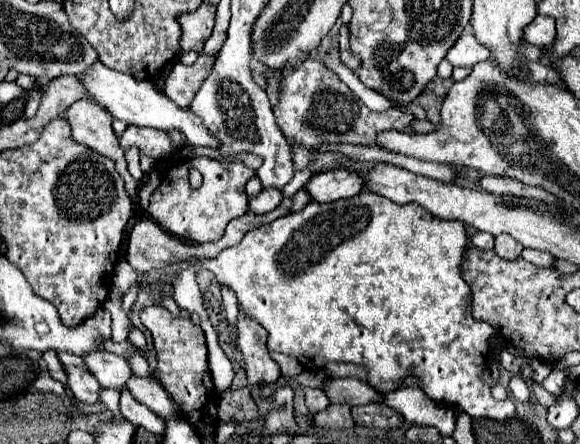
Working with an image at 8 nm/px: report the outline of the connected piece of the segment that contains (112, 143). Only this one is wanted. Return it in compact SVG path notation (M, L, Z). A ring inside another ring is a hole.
M80 99L76 101L64 115L68 123L72 125L72 137L74 141L88 145L90 149L96 149L100 155L110 157L116 163L116 171L126 181L126 193L132 201L138 197L138 181L128 173L128 163L124 157L122 147L118 145L118 137L112 129L112 115L102 109L100 105L94 105L92 99Z

